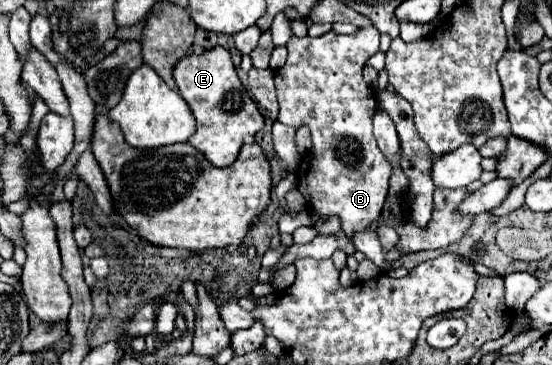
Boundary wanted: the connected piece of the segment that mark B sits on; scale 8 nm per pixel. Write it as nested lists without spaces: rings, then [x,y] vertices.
[[[376,27],[360,29],[354,35],[338,35],[334,31],[328,31],[326,35],[316,39],[292,35],[286,43],[286,65],[274,73],[280,103],[278,121],[292,127],[308,125],[312,131],[312,149],[308,151],[308,157],[304,157],[300,163],[302,173],[298,177],[298,191],[304,195],[306,203],[310,205],[310,211],[318,217],[340,217],[342,231],[348,239],[352,239],[358,231],[370,229],[370,225],[380,217],[388,193],[388,177],[392,171],[392,165],[380,153],[372,135],[372,115],[378,111],[376,91],[368,87],[362,79],[362,67],[366,59],[378,51],[378,43],[380,33]]]

